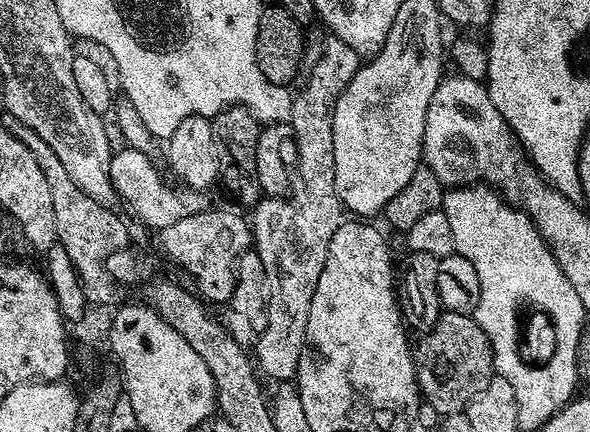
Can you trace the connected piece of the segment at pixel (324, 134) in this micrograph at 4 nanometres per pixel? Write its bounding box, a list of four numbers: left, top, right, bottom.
[252,36,362,379]

